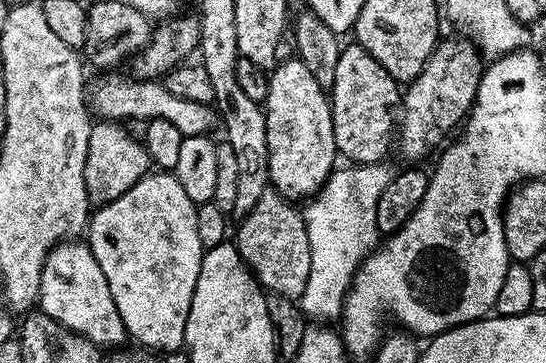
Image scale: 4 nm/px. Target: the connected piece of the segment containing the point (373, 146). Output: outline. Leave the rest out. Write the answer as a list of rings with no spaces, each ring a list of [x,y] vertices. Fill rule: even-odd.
[[[346,44],[336,64],[335,81],[331,90],[333,134],[338,154],[349,160],[346,162],[357,165],[384,162],[389,153],[389,140],[392,137],[394,140],[395,137],[402,101],[403,93],[399,82],[387,75],[387,71],[363,46]]]

